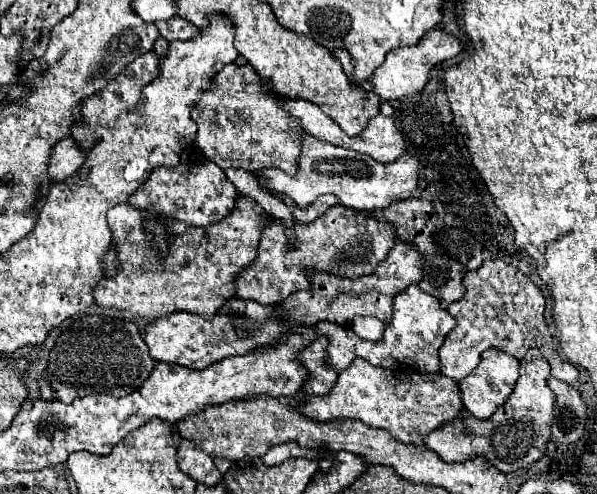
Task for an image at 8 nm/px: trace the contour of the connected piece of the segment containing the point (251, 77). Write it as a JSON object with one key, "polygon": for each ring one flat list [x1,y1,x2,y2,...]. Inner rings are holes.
{"polygon":[[226,64,222,72,218,72,212,78,210,88,202,94,202,100,192,110,192,120,198,126,196,132,196,144,202,150,202,154,218,164,222,170,226,168,242,168,246,172,260,172,264,168,280,168,288,172,290,176,298,170,298,156,300,156,300,140,304,130,300,128,298,120,294,120,280,102,276,104,276,98,268,96,268,86,258,78,258,74,246,64]]}

